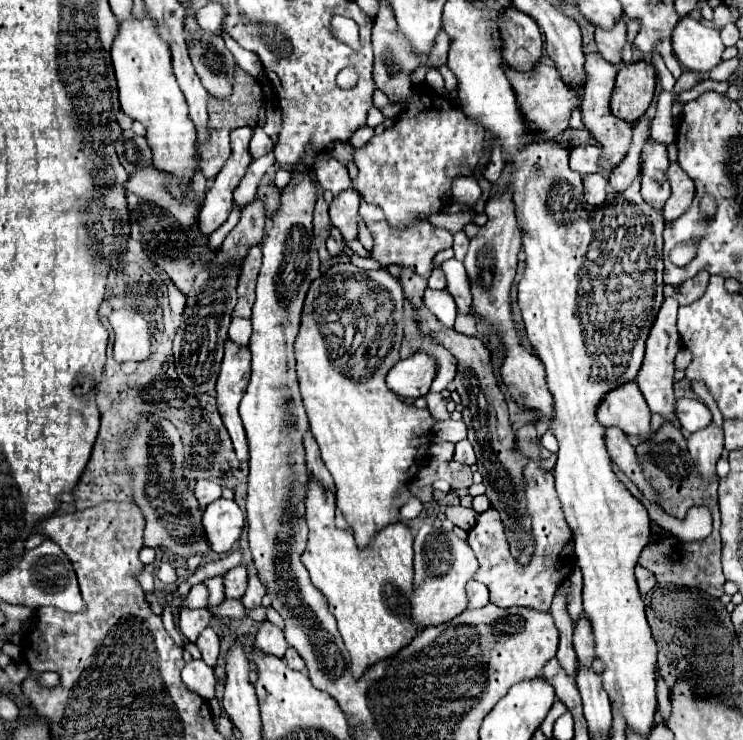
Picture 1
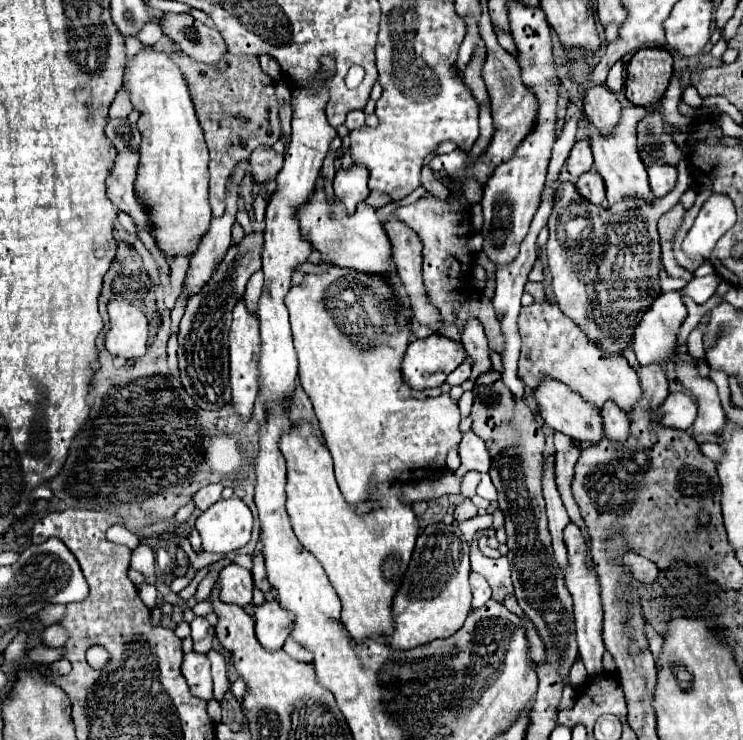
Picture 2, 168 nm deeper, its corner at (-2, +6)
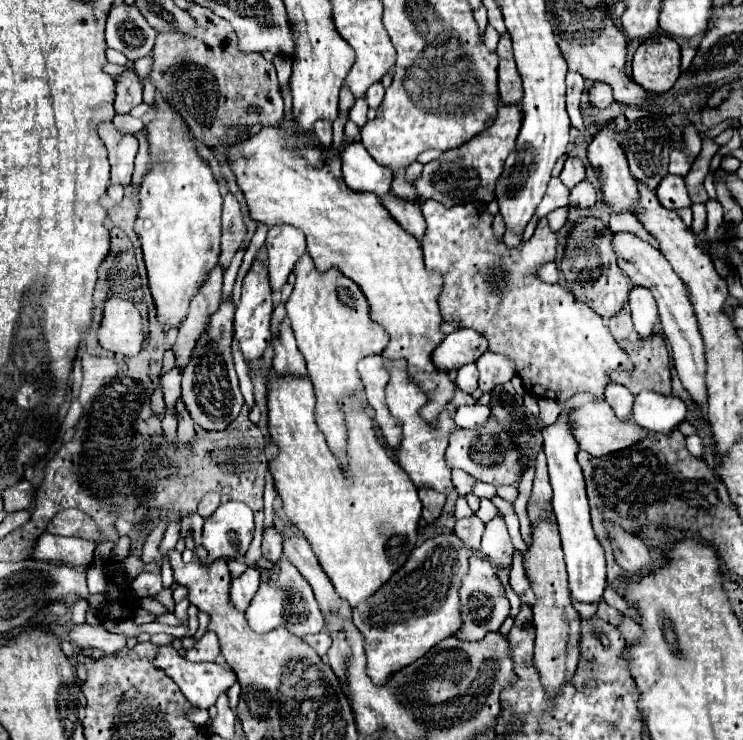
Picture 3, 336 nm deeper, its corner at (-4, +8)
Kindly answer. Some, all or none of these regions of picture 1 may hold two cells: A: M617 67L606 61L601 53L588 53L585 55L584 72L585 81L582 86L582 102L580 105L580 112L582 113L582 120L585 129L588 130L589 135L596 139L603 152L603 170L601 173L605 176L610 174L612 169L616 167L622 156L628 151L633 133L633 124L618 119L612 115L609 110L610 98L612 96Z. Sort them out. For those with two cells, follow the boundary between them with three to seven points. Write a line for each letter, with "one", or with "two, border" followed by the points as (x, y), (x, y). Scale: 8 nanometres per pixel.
A: one

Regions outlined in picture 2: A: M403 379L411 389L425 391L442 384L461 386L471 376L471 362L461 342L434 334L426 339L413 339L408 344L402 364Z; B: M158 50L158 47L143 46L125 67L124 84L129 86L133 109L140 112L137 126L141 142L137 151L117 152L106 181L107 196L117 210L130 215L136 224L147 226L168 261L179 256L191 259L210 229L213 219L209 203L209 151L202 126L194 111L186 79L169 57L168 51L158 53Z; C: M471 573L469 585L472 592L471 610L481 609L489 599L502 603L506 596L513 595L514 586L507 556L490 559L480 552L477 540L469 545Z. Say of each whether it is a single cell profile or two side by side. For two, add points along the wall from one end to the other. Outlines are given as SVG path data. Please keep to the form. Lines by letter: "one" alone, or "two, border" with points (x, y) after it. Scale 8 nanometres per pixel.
A: two, border (468, 360), (464, 360), (452, 370), (447, 375), (445, 383)
B: two, border (137, 151), (134, 192), (138, 203), (148, 214), (148, 225), (152, 232)
C: two, border (471, 571), (474, 570), (485, 579), (492, 591), (493, 597)

